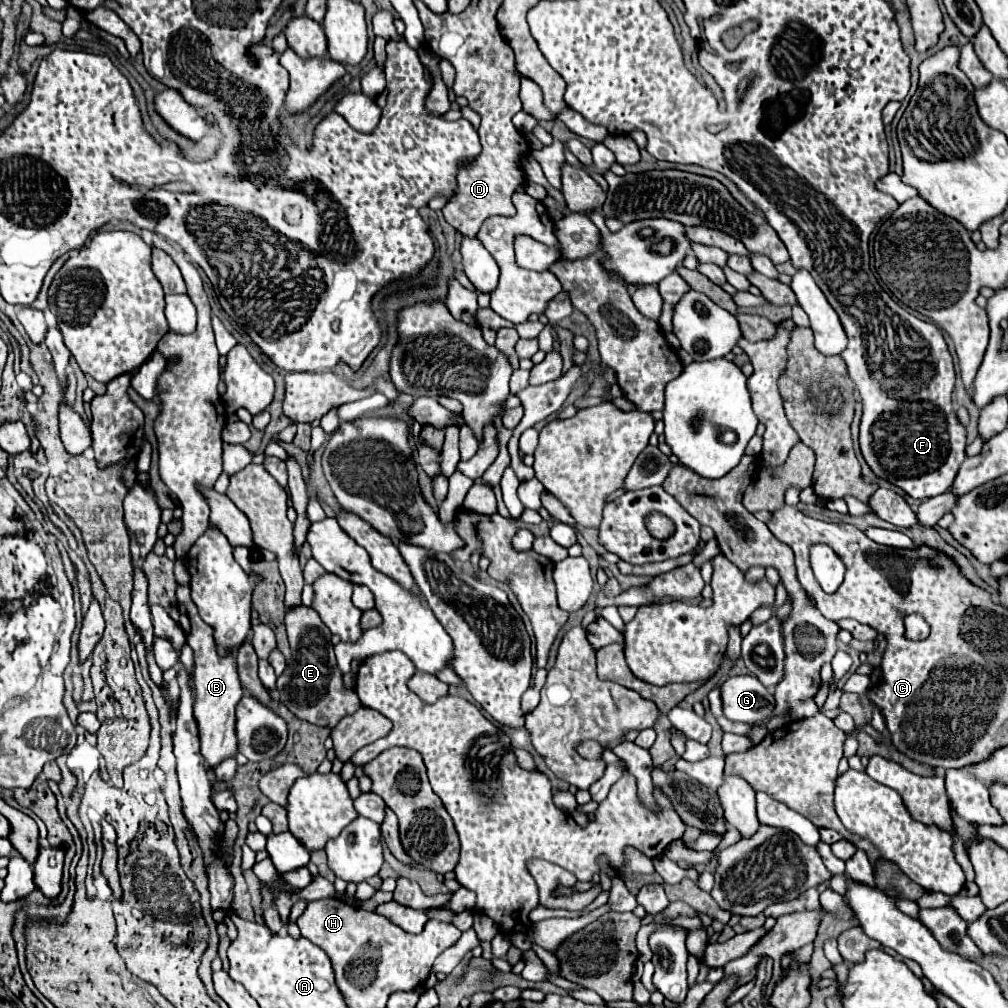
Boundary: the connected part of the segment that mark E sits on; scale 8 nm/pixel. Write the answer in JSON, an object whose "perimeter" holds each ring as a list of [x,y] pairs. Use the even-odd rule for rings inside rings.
{"perimeter":[[[298,607],[296,611],[286,613],[288,641],[292,649],[292,659],[288,667],[276,681],[276,689],[268,691],[270,695],[278,693],[278,701],[284,703],[298,719],[308,721],[320,727],[334,727],[342,717],[352,715],[358,707],[358,695],[352,689],[344,687],[342,671],[336,665],[334,649],[330,643],[330,629],[322,623],[318,613],[312,607]]]}

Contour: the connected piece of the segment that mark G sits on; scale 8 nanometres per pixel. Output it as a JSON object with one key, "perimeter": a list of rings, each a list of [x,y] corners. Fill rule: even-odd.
{"perimeter":[[[754,675],[728,677],[720,685],[720,695],[724,715],[730,721],[758,723],[774,711],[774,695]]]}

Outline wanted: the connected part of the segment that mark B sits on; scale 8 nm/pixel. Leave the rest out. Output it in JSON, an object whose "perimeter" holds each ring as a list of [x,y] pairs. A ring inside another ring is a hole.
{"perimeter":[[[178,585],[176,589],[176,599],[178,599],[178,611],[180,611],[180,623],[186,633],[186,641],[194,651],[194,719],[198,725],[198,737],[200,737],[200,753],[206,759],[208,769],[216,767],[220,761],[234,757],[236,755],[236,737],[234,737],[234,709],[238,701],[242,699],[242,685],[238,679],[236,671],[236,657],[218,657],[212,629],[206,625],[198,609],[190,597],[190,587],[188,585]]]}

